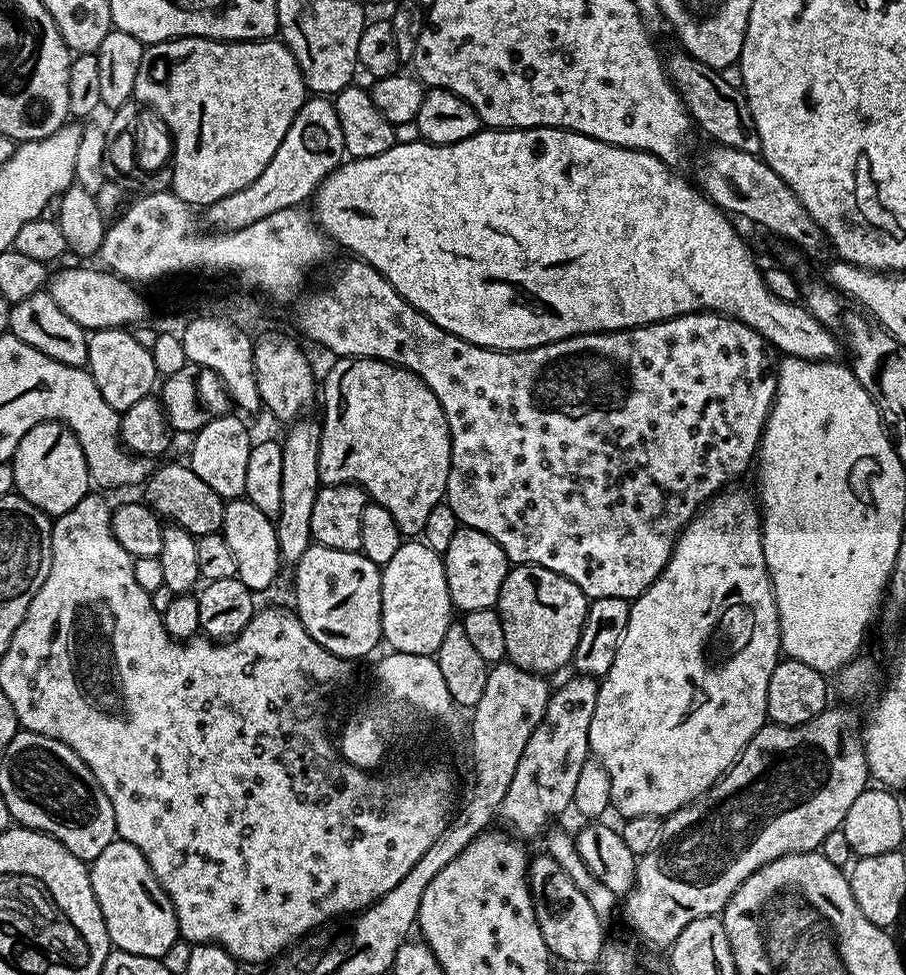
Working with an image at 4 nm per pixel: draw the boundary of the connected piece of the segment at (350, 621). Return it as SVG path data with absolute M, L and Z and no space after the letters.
M311 543L306 550L306 554L302 554L302 558L294 566L296 572L296 604L294 603L294 611L300 617L302 626L310 634L310 638L314 638L314 642L321 644L326 650L330 650L336 656L343 656L345 660L353 662L359 661L359 656L368 656L376 648L376 643L381 643L382 633L380 623L382 622L382 594L380 593L380 574L381 569L374 563L370 562L370 558L366 558L363 552L347 552L346 550L334 550L330 546L322 546L318 543Z

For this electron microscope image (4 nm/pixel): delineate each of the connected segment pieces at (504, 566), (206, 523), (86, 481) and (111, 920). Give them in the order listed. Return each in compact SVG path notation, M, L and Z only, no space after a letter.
M462 526L454 534L450 546L446 546L442 555L446 570L446 586L450 590L453 609L466 613L470 610L495 608L502 590L502 582L510 567L509 558L502 546L498 546L494 538Z
M187 463L164 464L161 468L159 465L148 477L147 488L146 500L153 512L175 527L185 528L191 536L214 534L223 529L226 503L224 497L214 494L214 490L210 490L210 486L206 486L206 482L202 482L202 478L198 478L198 474L194 474L194 470Z
M49 422L34 426L18 442L10 461L14 470L15 491L26 502L42 510L49 518L74 510L90 492L90 477L82 446L65 424Z
M119 838L112 840L96 860L91 861L90 875L94 898L102 910L108 938L113 949L162 958L178 938L176 911L142 850Z

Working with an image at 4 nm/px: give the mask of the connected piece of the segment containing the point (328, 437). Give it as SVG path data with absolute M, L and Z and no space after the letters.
M346 356L335 361L336 365L328 372L328 377L322 380L322 404L324 400L324 416L320 425L320 449L318 450L318 474L321 485L330 484L359 484L368 494L369 501L378 506L386 506L390 510L391 517L398 524L401 537L416 538L421 535L426 526L426 518L430 515L430 510L434 510L436 504L445 499L448 490L448 475L452 465L452 439L450 430L446 422L446 414L434 398L430 386L418 378L408 368L400 368L397 364L387 364L384 360L375 360L365 356Z

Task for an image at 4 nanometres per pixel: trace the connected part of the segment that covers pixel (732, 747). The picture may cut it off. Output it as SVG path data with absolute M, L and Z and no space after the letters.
M733 487L712 497L676 538L672 556L666 562L660 576L638 597L628 609L626 630L622 642L614 654L610 670L599 681L598 698L594 706L594 718L590 718L588 746L591 755L605 768L610 780L611 807L621 812L621 817L650 814L661 818L676 812L682 806L694 802L703 792L710 790L727 772L744 747L758 734L768 720L766 690L770 686L770 674L781 659L780 619L776 609L776 596L772 592L772 579L768 576L766 558L762 550L762 512L758 500L742 489Z

